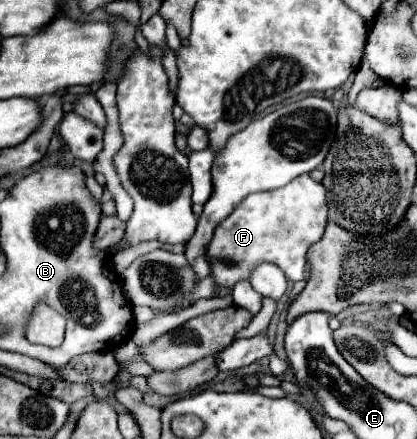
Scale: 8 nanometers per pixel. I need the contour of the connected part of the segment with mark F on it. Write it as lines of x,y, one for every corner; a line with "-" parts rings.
309,175
295,177
291,183
287,183
281,189
275,189
275,191
253,193
253,195
245,197
245,201
225,221
221,221
215,227
213,237
211,237
209,245
207,245
207,253
205,253
205,257
207,257
209,265
211,265
211,277
215,279
215,283
219,287
233,289
237,281
249,279
257,265
273,263
285,273
287,279
301,281
301,279
305,279
305,255
307,255
307,249
323,237
325,225
327,225
325,187
321,183
317,183
317,181
313,181

